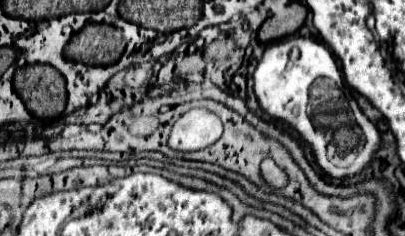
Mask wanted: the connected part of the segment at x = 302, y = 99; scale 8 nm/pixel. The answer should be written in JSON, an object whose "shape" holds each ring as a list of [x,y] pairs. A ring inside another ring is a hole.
{"shape":[[[301,35],[273,41],[265,47],[263,57],[253,73],[253,81],[255,81],[255,95],[259,99],[261,109],[267,111],[273,119],[283,119],[291,127],[295,127],[299,131],[299,135],[313,147],[317,163],[327,175],[331,175],[333,179],[343,179],[343,177],[349,177],[353,173],[359,173],[363,167],[367,167],[371,163],[371,157],[379,149],[379,143],[381,143],[379,131],[363,115],[357,101],[347,95],[349,87],[345,85],[343,75],[339,73],[339,67],[335,63],[331,51],[325,45],[317,43],[311,37],[301,37]],[[315,83],[317,83],[317,89],[319,89],[319,85],[323,85],[323,93],[317,93],[317,99],[311,97],[311,95],[315,95],[315,87],[313,87]],[[325,103],[327,105],[331,103],[329,109],[323,107]]]}

